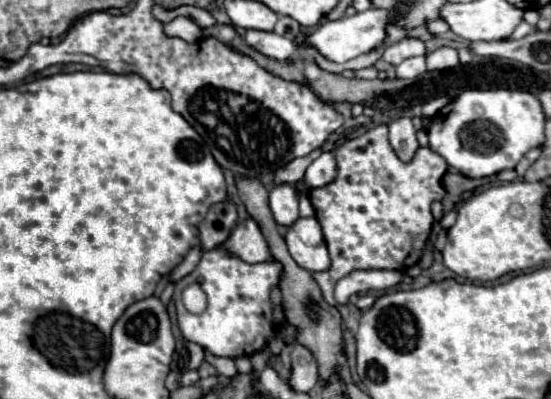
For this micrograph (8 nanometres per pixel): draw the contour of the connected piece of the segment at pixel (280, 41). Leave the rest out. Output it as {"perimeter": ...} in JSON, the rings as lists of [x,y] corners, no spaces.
{"perimeter":[[[246,30],[244,42],[258,50],[260,54],[274,58],[274,60],[288,60],[294,56],[296,42],[282,38],[274,32],[262,32],[262,30]]]}

